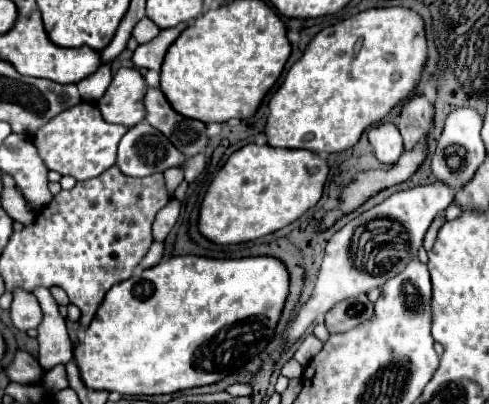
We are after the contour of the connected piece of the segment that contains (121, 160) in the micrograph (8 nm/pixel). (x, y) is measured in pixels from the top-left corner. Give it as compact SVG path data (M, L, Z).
M147 121L131 127L121 143L119 143L119 153L117 153L117 167L131 177L145 177L145 175L153 175L153 173L163 173L169 167L183 167L184 179L187 183L193 183L205 169L205 155L199 153L191 159L185 159L183 154L174 146L171 141L161 135L159 131L155 131L155 127L151 127Z

